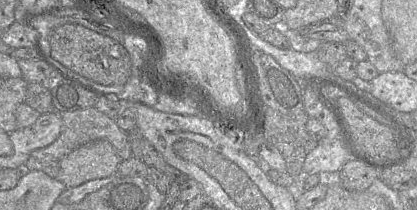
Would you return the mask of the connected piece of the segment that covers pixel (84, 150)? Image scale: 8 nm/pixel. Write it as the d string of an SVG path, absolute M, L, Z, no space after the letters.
M96 140L73 150L60 161L55 179L66 188L77 187L94 179L113 175L123 161L106 140Z

